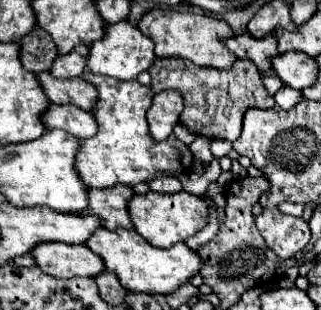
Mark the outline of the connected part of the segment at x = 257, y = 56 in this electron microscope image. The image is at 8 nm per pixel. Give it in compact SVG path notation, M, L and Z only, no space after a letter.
M242 33L242 35L236 35L228 41L224 41L224 43L238 59L252 61L258 67L258 71L262 71L262 73L272 69L270 59L278 55L274 35L268 35L264 39L256 39L250 33Z

